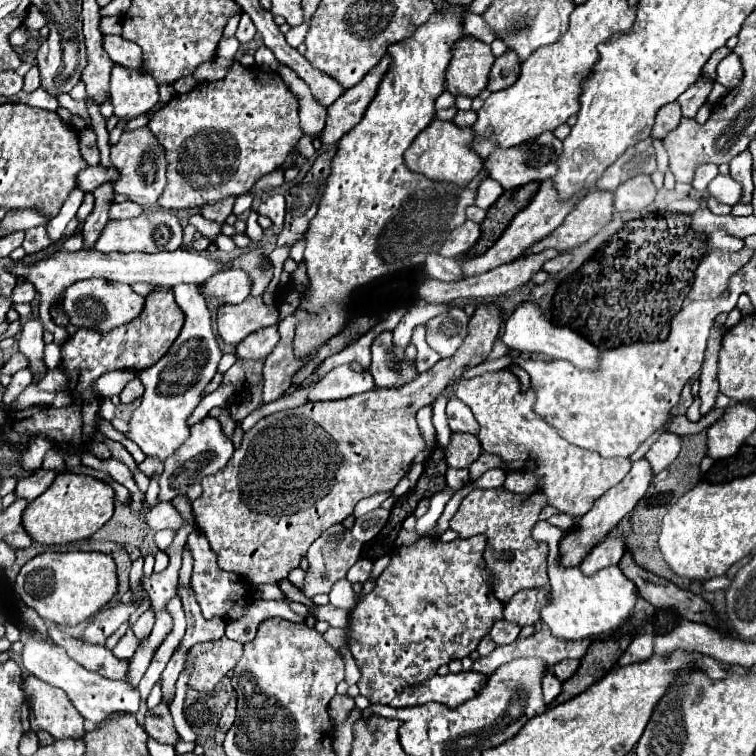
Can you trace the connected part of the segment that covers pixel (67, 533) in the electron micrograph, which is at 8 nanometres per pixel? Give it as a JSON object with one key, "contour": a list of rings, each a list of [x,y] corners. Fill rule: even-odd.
{"contour":[[[62,473],[38,499],[28,505],[22,523],[34,541],[44,545],[62,545],[92,537],[112,519],[112,515],[114,489],[108,483],[82,473]]]}

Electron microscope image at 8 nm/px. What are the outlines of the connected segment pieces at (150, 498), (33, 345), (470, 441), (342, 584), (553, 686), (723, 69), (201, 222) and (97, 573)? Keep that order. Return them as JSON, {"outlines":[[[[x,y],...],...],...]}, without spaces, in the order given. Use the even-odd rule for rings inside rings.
{"outlines":[[[[151,479],[148,491],[145,493],[143,503],[146,504],[147,502],[151,507],[158,505],[160,503],[160,500],[157,498],[159,491],[160,489],[157,481],[155,479]]],[[[30,319],[22,325],[22,335],[18,341],[20,351],[28,357],[30,361],[30,371],[44,377],[48,373],[48,367],[44,363],[44,341],[42,341],[44,327],[40,319]]],[[[454,433],[452,443],[446,449],[446,463],[454,469],[470,469],[470,465],[480,457],[482,445],[476,435]]],[[[340,579],[340,581],[334,583],[334,587],[332,587],[332,591],[330,591],[330,603],[332,603],[334,607],[346,609],[348,613],[356,607],[358,599],[356,599],[356,593],[354,593],[352,583],[350,583],[348,579]]],[[[546,671],[546,675],[542,677],[542,689],[544,689],[544,701],[548,705],[560,693],[562,683],[556,679],[556,675],[552,671]]],[[[730,53],[728,57],[724,57],[718,63],[718,67],[716,67],[716,81],[720,85],[724,85],[726,89],[738,87],[738,83],[742,81],[742,61],[738,59],[736,53]]],[[[192,215],[192,217],[188,219],[188,223],[194,225],[194,227],[196,227],[204,237],[208,237],[210,241],[214,241],[214,237],[220,233],[220,223],[208,221],[208,219],[204,219],[202,215]]],[[[46,551],[30,559],[16,577],[16,593],[22,601],[36,609],[42,619],[52,619],[58,625],[78,625],[96,615],[118,593],[116,563],[104,553],[54,553]]]]}

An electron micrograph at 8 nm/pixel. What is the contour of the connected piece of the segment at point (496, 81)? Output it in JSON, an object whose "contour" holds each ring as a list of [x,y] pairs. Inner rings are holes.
{"contour":[[[506,51],[492,65],[488,89],[490,91],[502,91],[502,89],[510,87],[516,81],[518,73],[520,73],[520,61],[518,61],[516,53],[514,51]]]}

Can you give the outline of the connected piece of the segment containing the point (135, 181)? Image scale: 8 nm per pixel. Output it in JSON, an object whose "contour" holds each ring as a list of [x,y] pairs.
{"contour":[[[148,127],[124,131],[120,141],[110,145],[110,159],[112,165],[120,171],[120,179],[114,183],[114,191],[128,195],[142,207],[156,205],[158,195],[166,185],[166,151],[158,139],[154,139],[154,133]]]}

